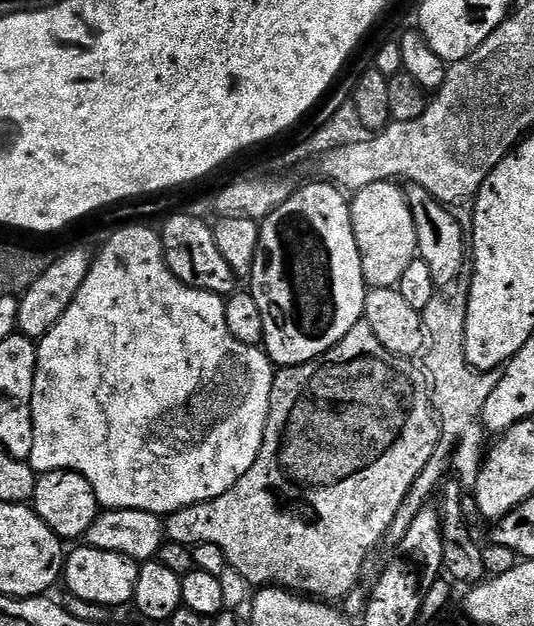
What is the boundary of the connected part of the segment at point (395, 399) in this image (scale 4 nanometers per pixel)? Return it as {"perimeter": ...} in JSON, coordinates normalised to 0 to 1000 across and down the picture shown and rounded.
{"perimeter":[[[678,513],[670,519],[663,519],[663,526],[655,526],[655,532],[648,532],[648,538],[640,538],[640,545],[633,545],[633,551],[625,551],[609,567],[590,573],[584,580],[567,580],[562,586],[530,588],[509,609],[509,626],[506,628],[506,641],[509,645],[506,647],[506,660],[502,661],[498,685],[494,687],[494,696],[491,698],[491,717],[483,724],[476,743],[416,794],[395,797],[386,804],[373,804],[361,810],[343,810],[337,816],[328,816],[324,823],[313,824],[313,827],[307,829],[307,853],[313,866],[331,867],[343,874],[358,875],[369,874],[371,871],[408,871],[408,877],[416,877],[416,883],[423,883],[429,907],[442,911],[466,935],[479,941],[493,941],[507,936],[530,938],[534,944],[549,946],[564,954],[582,954],[592,960],[629,960],[622,957],[648,955],[650,950],[672,935],[674,917],[680,915],[682,904],[687,903],[689,891],[697,887],[697,879],[700,879],[704,872],[710,875],[713,869],[717,869],[719,858],[725,855],[730,839],[738,832],[738,826],[745,826],[745,813],[753,813],[753,807],[760,800],[760,794],[768,788],[775,768],[783,768],[783,762],[798,749],[801,738],[807,733],[818,732],[820,720],[816,720],[816,712],[822,716],[828,708],[824,679],[809,649],[803,607],[798,604],[796,594],[788,591],[788,588],[785,593],[775,581],[777,578],[732,567],[732,564],[715,551],[715,545],[708,545],[708,538],[700,538],[700,526],[693,526],[693,519]]]}

